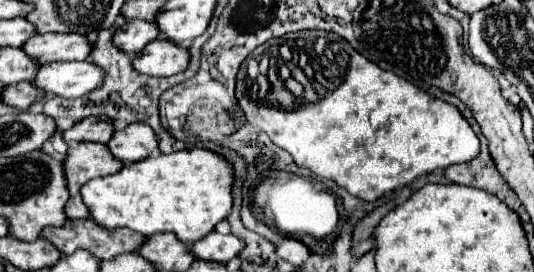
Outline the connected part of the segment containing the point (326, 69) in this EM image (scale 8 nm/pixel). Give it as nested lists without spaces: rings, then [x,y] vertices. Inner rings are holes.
[[[329,33],[329,37],[325,39],[327,45],[325,51],[319,55],[319,65],[323,77],[333,83],[333,89],[319,103],[303,105],[295,111],[281,111],[269,105],[259,105],[249,97],[245,89],[245,63],[239,67],[237,73],[235,97],[247,121],[265,131],[277,147],[291,153],[297,167],[307,167],[313,173],[335,181],[339,187],[347,189],[347,193],[363,201],[377,201],[387,191],[393,191],[399,185],[409,185],[413,183],[413,179],[427,175],[433,169],[467,163],[479,155],[477,135],[453,105],[431,97],[429,93],[417,89],[413,83],[397,77],[391,71],[379,69],[375,63],[359,55],[343,37]]]

